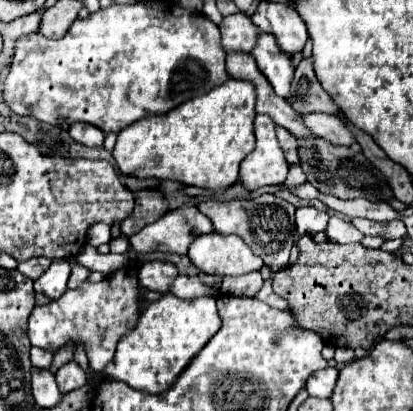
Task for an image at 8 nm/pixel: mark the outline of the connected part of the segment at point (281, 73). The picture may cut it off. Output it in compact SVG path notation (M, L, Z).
M260 33L252 55L258 63L258 69L264 73L264 77L274 87L276 95L288 99L290 97L290 83L292 83L292 77L296 71L292 57L286 55L278 47L274 37L270 37L268 33Z

